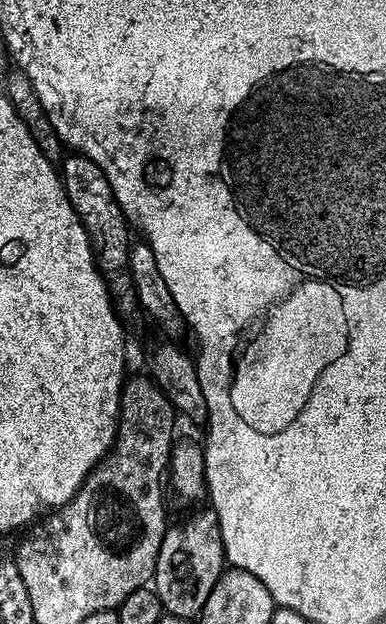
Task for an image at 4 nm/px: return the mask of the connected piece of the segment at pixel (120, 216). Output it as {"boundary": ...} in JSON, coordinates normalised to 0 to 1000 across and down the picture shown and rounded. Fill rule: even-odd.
{"boundary":[[[197,245],[189,252],[168,250],[153,260],[150,276],[155,288],[166,293],[166,304],[202,345],[202,351],[223,364],[228,381],[238,386],[238,407],[249,410],[249,423],[269,450],[280,455],[280,474],[290,487],[301,490],[313,503],[329,505],[345,494],[355,494],[352,468],[342,458],[342,444],[332,439],[332,367],[337,354],[326,346],[326,335],[301,324],[290,311],[293,292],[275,287],[264,268],[236,250],[215,252]]]}

